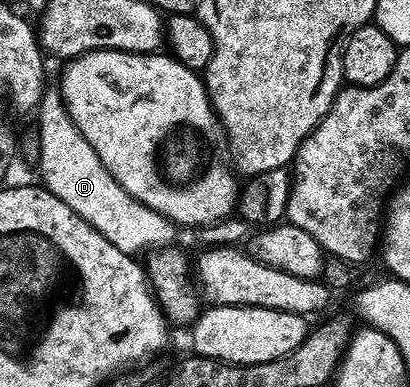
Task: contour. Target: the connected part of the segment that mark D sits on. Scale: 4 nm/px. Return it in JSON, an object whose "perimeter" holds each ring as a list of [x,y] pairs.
{"perimeter":[[[53,84],[46,89],[37,117],[39,117],[40,126],[39,168],[43,178],[42,185],[44,189],[49,190],[57,199],[67,204],[82,220],[96,228],[109,243],[113,244],[115,248],[118,248],[124,254],[139,256],[143,251],[143,253],[146,253],[153,249],[161,250],[172,247],[176,243],[174,241],[177,238],[177,234],[179,234],[179,228],[162,216],[162,214],[155,213],[154,210],[147,208],[141,201],[135,200],[110,176],[109,170],[99,160],[94,146],[90,144],[90,141],[83,136],[78,126],[75,125],[58,85]]]}

